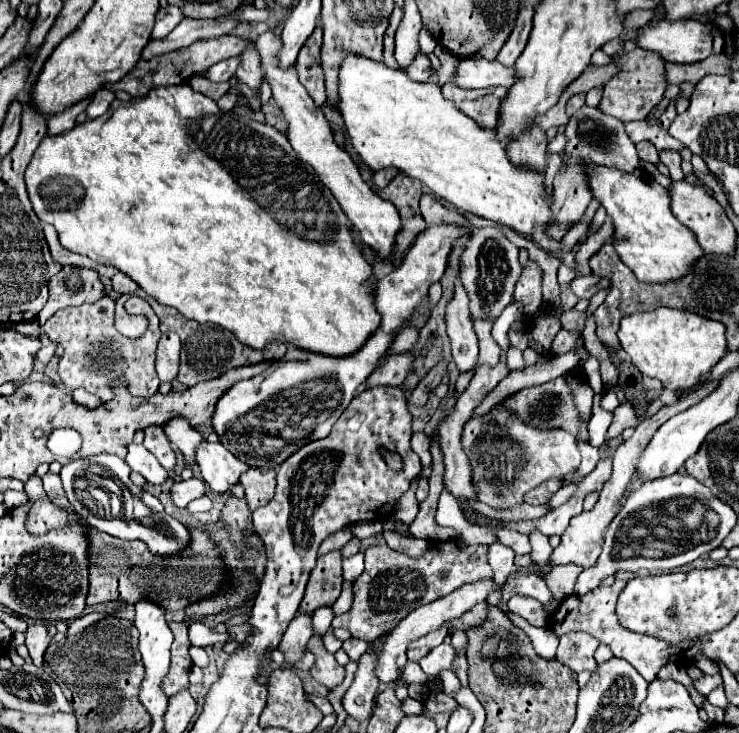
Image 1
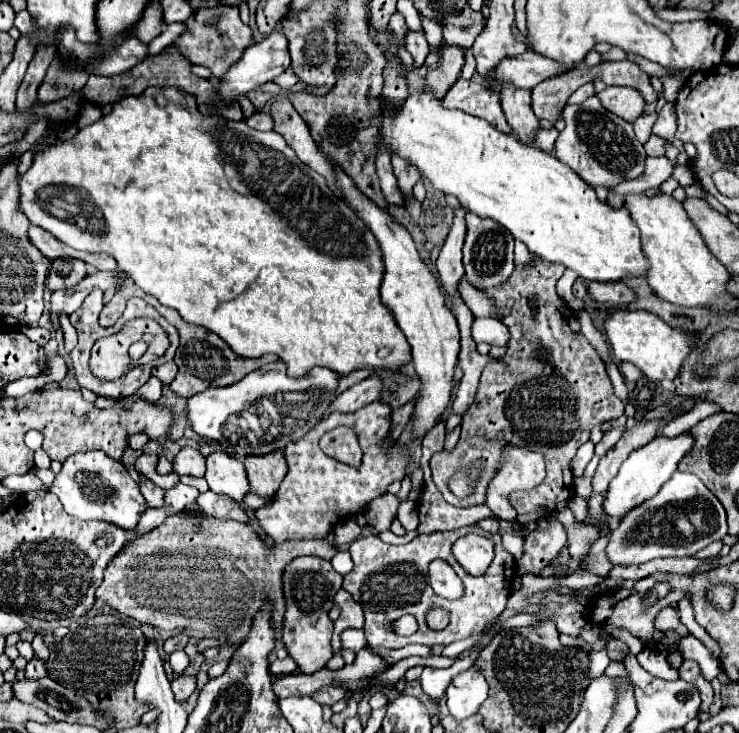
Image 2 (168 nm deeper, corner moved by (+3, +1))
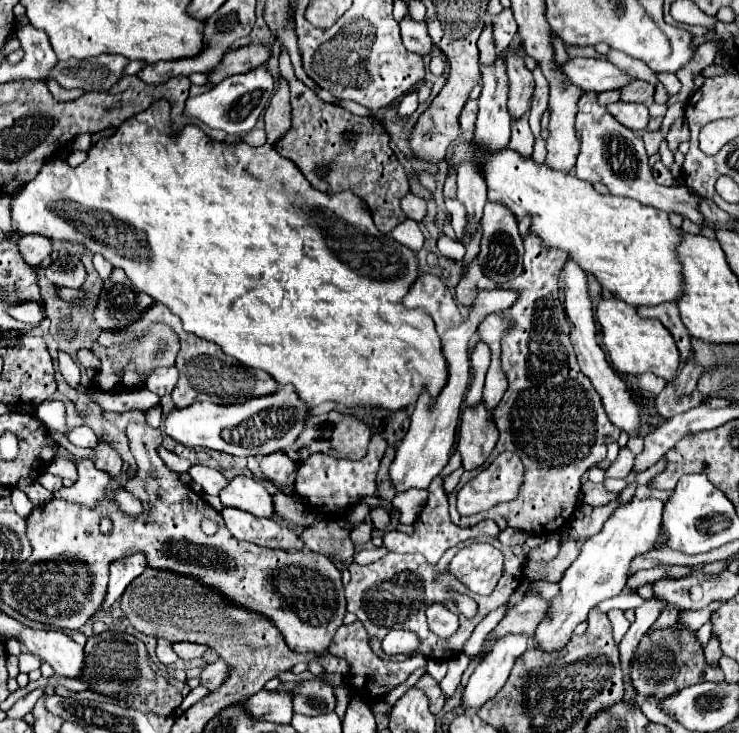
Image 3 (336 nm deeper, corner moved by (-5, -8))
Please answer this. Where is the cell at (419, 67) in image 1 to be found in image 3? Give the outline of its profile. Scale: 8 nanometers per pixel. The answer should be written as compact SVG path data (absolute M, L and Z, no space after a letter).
M404 16L400 20L400 34L402 34L402 42L404 42L406 50L424 54L424 56L430 54L432 38L428 36L426 22L418 22L418 20L412 20L410 16Z

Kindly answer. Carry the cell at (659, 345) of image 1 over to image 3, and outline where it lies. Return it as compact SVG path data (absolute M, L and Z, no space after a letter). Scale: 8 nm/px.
M616 296L602 298L596 306L596 320L600 324L602 332L602 344L606 348L606 354L610 358L610 364L620 374L644 374L654 372L656 376L664 378L666 382L672 382L680 368L680 354L672 340L672 334L660 324L660 320L654 318L640 318L636 308L622 302Z

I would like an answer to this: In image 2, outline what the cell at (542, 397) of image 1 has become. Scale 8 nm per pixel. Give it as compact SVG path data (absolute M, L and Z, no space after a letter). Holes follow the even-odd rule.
M536 259L534 265L536 265L534 271L514 271L510 281L506 281L506 285L502 285L498 289L486 289L486 293L496 299L496 319L500 319L504 325L510 327L510 341L506 345L508 351L504 357L504 363L508 365L508 377L506 377L506 369L500 363L488 363L484 367L474 405L470 405L468 413L462 419L462 435L460 435L456 447L452 451L440 451L440 453L432 455L432 459L430 459L432 479L434 479L436 487L442 491L444 499L456 507L484 503L486 485L490 483L490 477L494 477L494 473L498 469L500 451L506 443L514 443L520 447L540 451L546 457L546 479L535 489L515 491L510 495L510 503L520 515L530 513L530 511L542 511L544 515L550 515L556 501L566 501L574 495L570 461L572 461L576 449L590 439L590 429L598 423L616 419L624 413L624 403L614 395L614 389L606 375L602 359L598 357L598 353L592 349L592 345L580 333L580 323L574 317L574 311L570 311L568 305L556 293L556 281L564 273L562 265L554 265L554 263L542 261L542 259ZM514 357L538 357L538 361L518 365L514 371ZM476 461L480 461L484 465L484 471L476 481L474 493L464 499L459 499L448 488L449 479L458 469L466 467L468 463L476 463Z

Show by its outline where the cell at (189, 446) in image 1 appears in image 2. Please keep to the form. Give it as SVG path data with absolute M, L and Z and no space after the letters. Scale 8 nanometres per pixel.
M182 447L182 451L176 455L172 461L174 471L178 475L194 475L194 477L204 477L204 455L192 447Z

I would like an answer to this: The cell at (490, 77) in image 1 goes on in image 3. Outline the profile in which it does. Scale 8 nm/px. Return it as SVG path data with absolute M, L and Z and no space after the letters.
M574 58L564 66L570 80L578 84L584 92L606 92L606 90L622 90L628 86L634 76L618 70L606 58Z

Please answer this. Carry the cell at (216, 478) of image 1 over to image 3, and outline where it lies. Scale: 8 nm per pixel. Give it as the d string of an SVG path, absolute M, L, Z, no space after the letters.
M236 476L234 480L230 480L226 490L222 490L220 500L224 502L224 506L232 506L260 518L274 516L272 494L264 488L262 482L256 482L248 476Z

